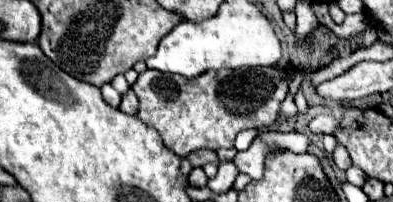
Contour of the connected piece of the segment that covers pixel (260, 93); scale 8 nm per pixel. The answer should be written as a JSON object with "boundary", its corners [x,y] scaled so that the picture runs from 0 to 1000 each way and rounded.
{"boundary":[[[735,317],[725,327],[623,327],[623,337],[567,337],[567,347],[532,347],[496,386],[471,386],[461,366],[415,366],[399,347],[369,347],[354,366],[349,406],[333,426],[333,446],[354,485],[354,554],[349,574],[379,624],[405,653],[415,683],[415,713],[440,743],[450,772],[476,772],[491,743],[506,733],[588,733],[598,673],[613,644],[628,634],[669,634],[705,594],[710,525],[730,475],[730,436],[746,396],[746,366],[761,337],[746,337]]]}

